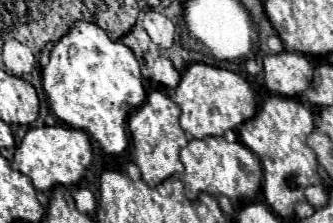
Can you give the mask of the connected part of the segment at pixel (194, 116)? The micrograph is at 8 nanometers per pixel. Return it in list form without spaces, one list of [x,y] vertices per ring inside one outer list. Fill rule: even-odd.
[[[193,63],[187,67],[181,83],[175,89],[175,103],[183,111],[179,117],[183,131],[195,139],[223,135],[225,131],[235,129],[243,121],[251,119],[257,112],[255,92],[243,77],[205,63]]]

